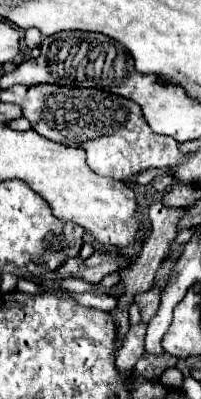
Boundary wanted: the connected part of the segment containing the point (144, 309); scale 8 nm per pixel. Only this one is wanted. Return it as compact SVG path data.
M153 287L147 293L139 293L135 297L135 303L141 311L143 323L149 323L153 319L153 315L157 313L157 309L159 309L159 287Z

